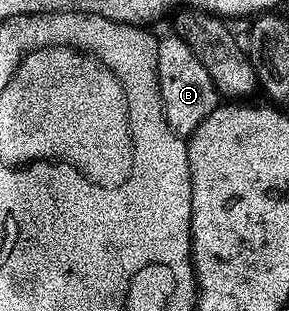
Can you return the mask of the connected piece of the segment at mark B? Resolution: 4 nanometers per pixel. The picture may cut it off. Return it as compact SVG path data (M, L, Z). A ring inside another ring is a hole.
M174 33L162 36L159 39L157 51L157 65L159 92L162 97L163 112L170 128L178 135L189 137L197 125L216 110L221 101L221 96L213 85L212 78L206 72L197 55L189 45Z

